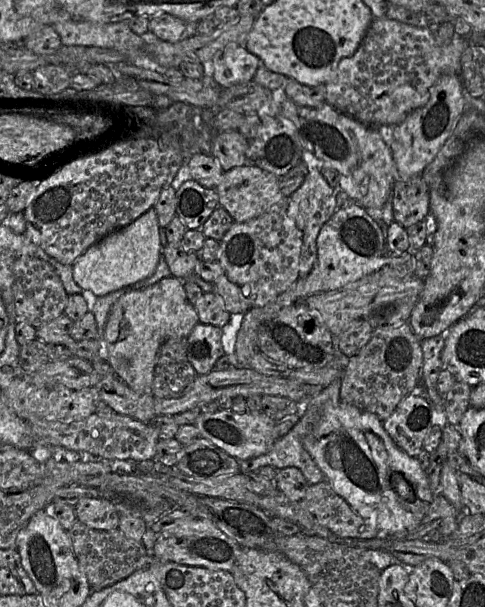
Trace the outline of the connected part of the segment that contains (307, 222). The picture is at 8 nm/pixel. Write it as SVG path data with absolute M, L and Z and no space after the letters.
M312 165L302 185L286 199L285 209L287 215L294 220L298 229L302 232L302 246L299 258L299 276L306 277L314 267L317 259L316 241L322 226L332 217L336 211L336 201L339 207L358 204L344 191L337 192L327 183L316 165Z

